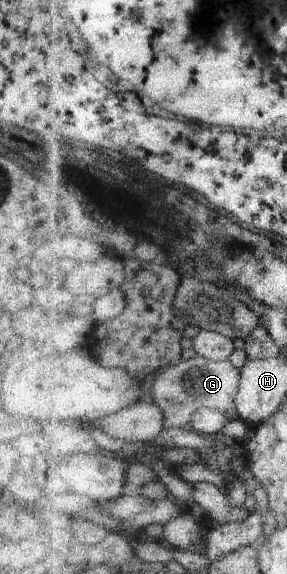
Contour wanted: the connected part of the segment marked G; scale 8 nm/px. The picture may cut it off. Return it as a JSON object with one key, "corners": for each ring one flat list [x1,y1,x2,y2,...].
{"corners":[[204,356,184,359,180,365,161,371,153,385,153,400,166,415,165,430,192,427,194,414,206,407,225,413,230,408,237,408,242,377,242,369,236,368,231,361,212,361]]}

